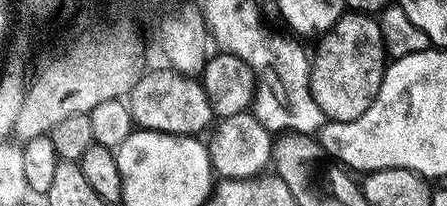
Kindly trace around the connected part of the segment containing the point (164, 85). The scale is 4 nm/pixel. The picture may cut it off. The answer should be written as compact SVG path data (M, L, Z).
M146 70L132 86L128 95L128 107L133 123L148 132L167 132L173 136L197 137L202 134L198 132L205 133L216 115L201 83L194 78L185 78L173 70L165 71Z

